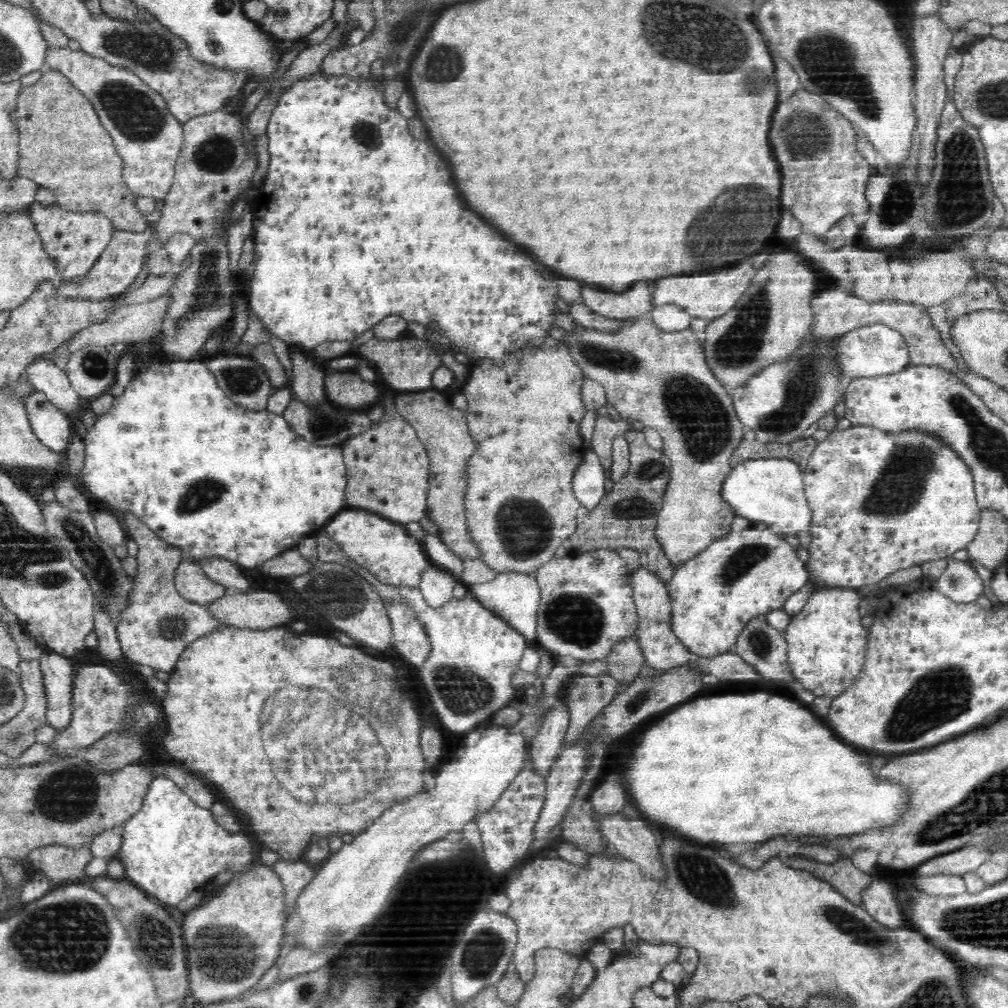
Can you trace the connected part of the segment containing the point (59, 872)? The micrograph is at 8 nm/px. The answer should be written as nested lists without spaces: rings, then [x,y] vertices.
[[[90,842],[84,846],[72,847],[50,845],[34,849],[28,856],[30,868],[44,873],[54,882],[66,878],[82,878],[86,876],[84,869],[92,858]]]

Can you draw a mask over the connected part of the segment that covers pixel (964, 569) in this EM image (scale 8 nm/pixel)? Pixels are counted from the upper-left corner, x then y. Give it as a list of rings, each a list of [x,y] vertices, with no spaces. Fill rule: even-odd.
[[[946,558],[946,568],[936,579],[940,593],[958,604],[976,603],[978,596],[984,594],[982,578],[970,562]]]

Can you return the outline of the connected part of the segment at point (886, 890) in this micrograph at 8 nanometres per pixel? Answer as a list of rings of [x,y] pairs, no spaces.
[[[883,878],[874,879],[870,886],[862,891],[861,906],[872,918],[888,928],[903,928],[907,921],[899,907],[895,886]]]

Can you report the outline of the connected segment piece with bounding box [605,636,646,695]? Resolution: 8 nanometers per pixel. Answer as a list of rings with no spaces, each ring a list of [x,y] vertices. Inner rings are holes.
[[[636,636],[630,640],[620,641],[606,657],[605,663],[608,665],[608,675],[618,681],[618,692],[623,693],[628,685],[637,678],[640,669],[646,665],[644,655],[638,645]]]

